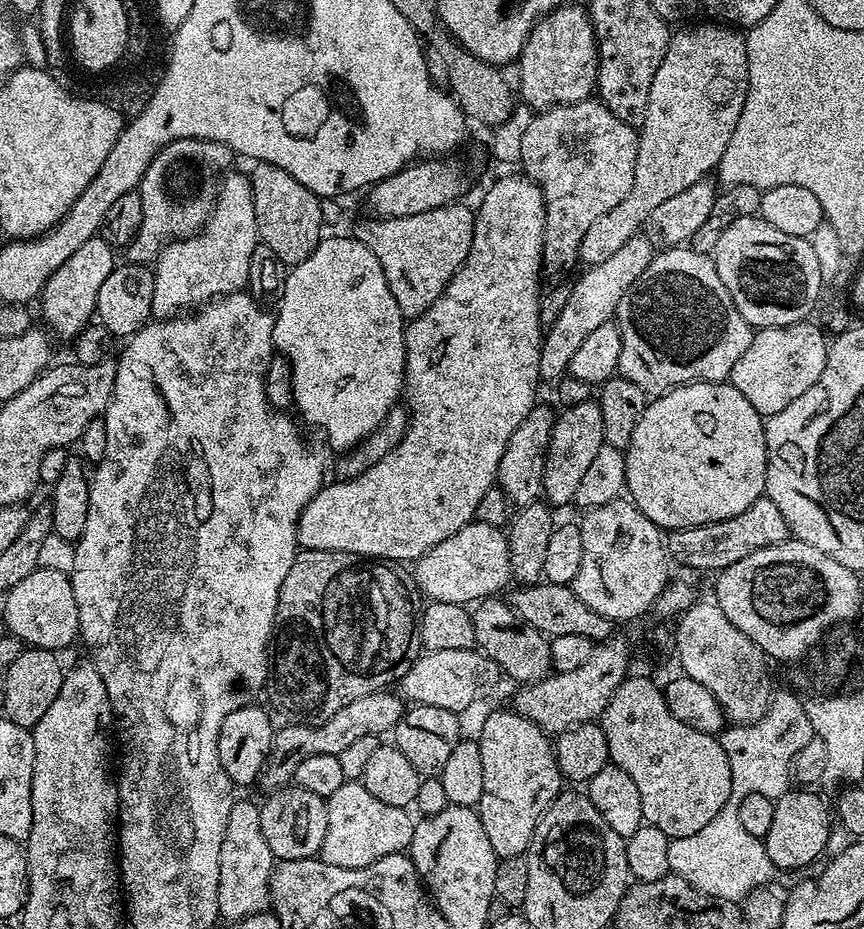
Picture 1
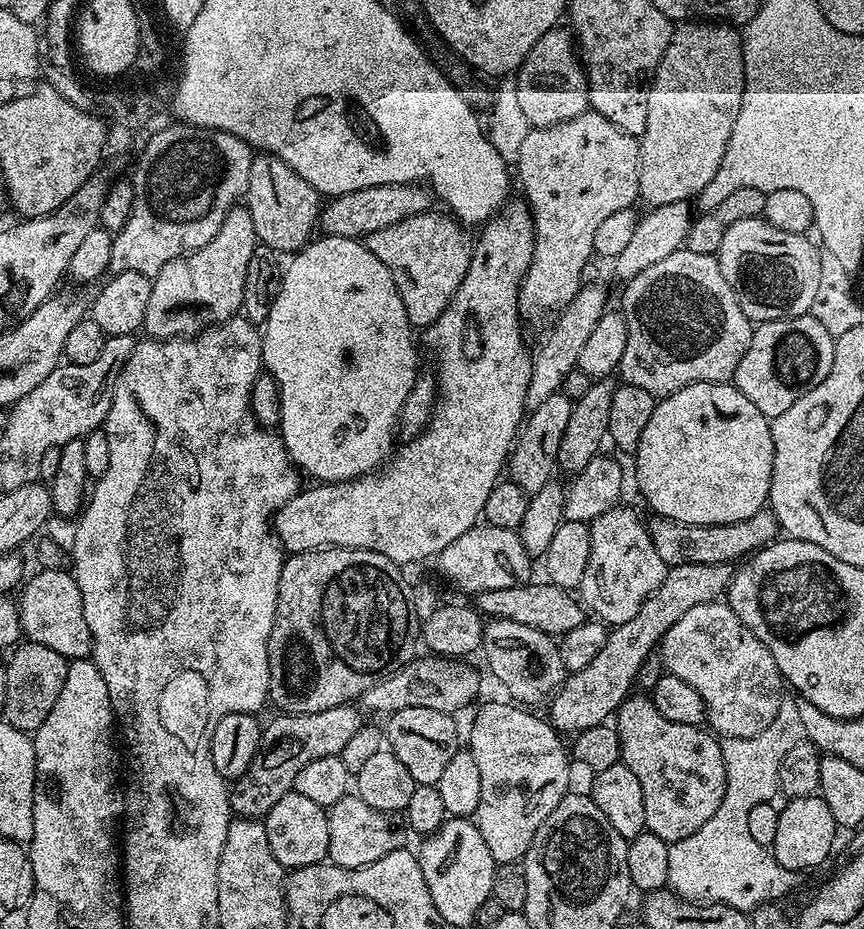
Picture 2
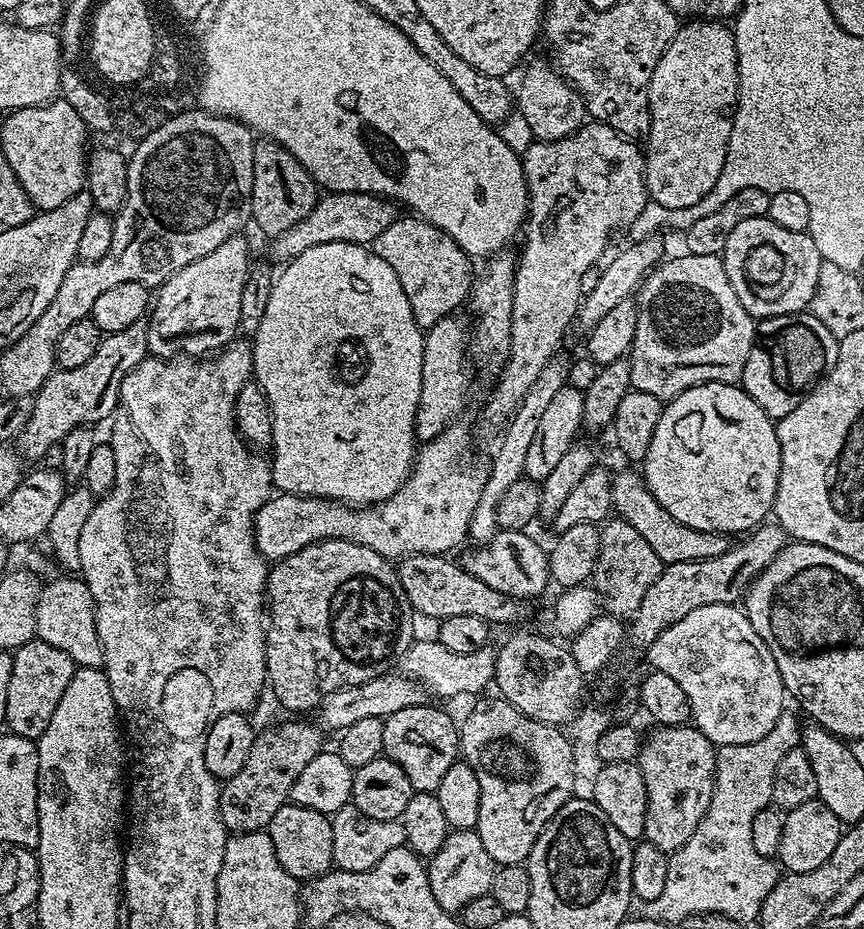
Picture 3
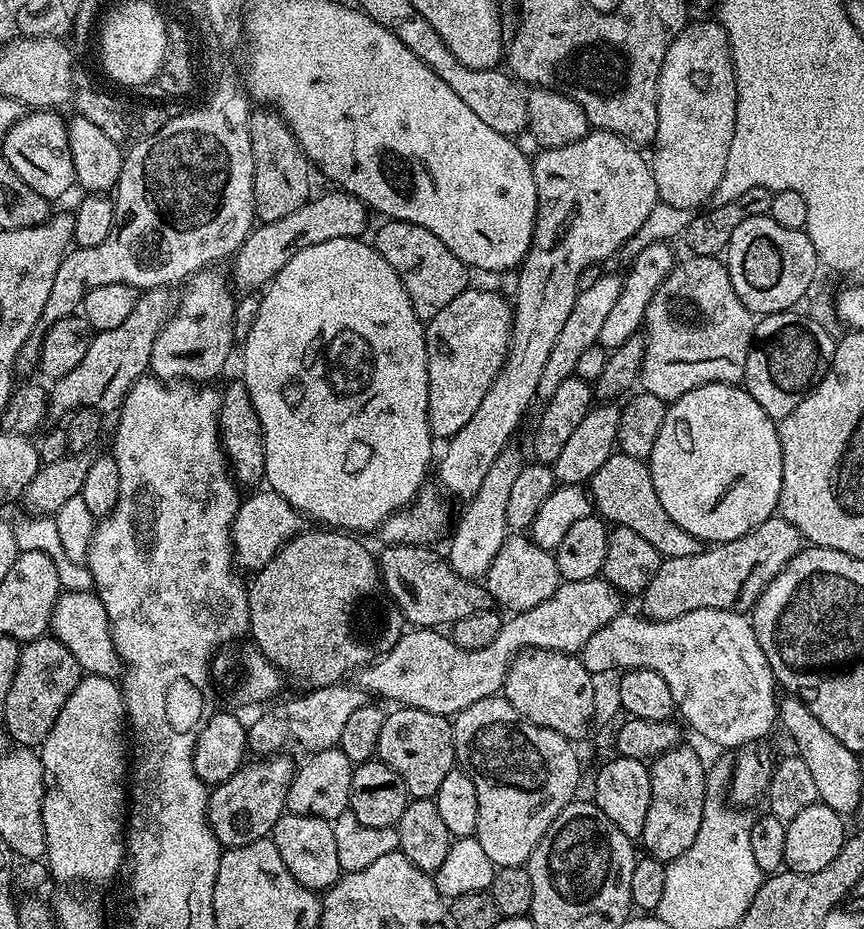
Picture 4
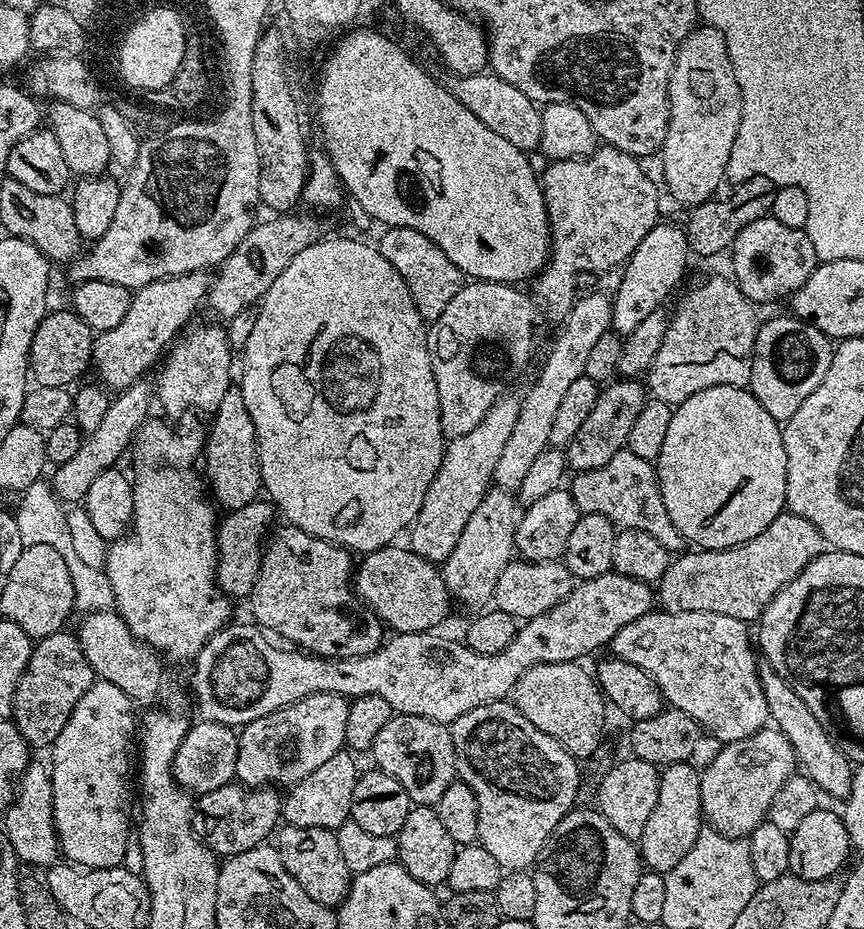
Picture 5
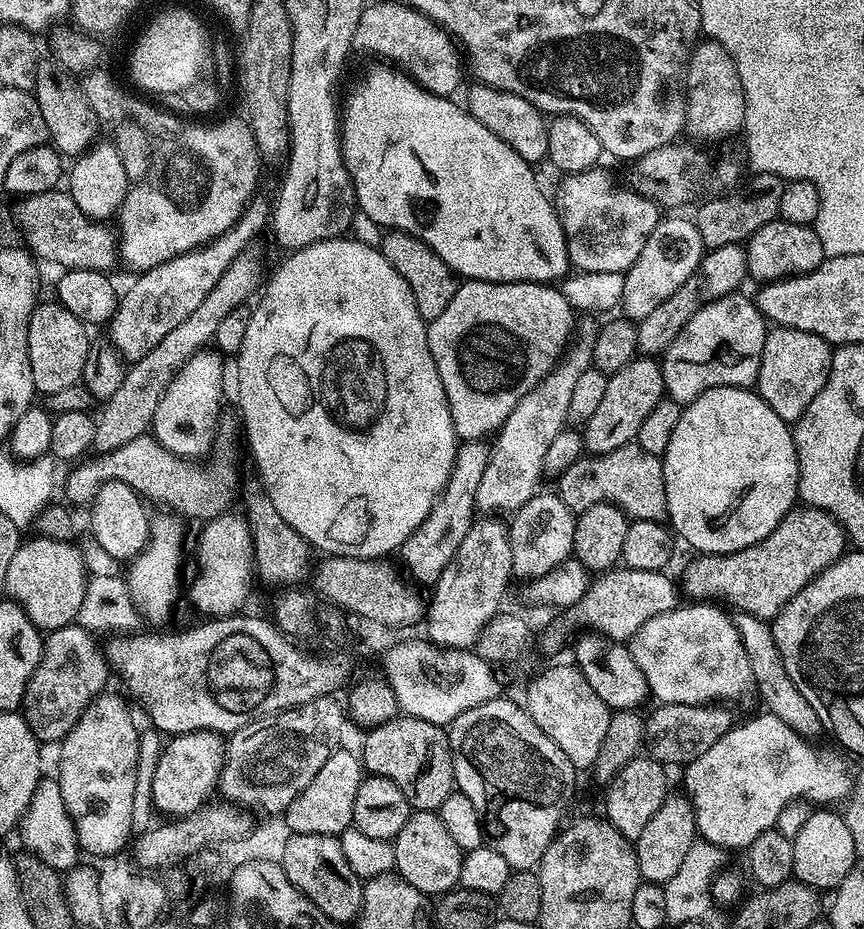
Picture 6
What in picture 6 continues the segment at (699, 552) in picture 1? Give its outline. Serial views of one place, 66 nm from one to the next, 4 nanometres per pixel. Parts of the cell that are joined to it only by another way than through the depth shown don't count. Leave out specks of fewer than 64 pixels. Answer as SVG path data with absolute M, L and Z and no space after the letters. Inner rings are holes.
M633 442L601 456L585 455L566 474L558 477L558 495L574 513L590 510L590 506L613 504L624 511L629 521L657 520L667 517L666 482L664 461L654 454L646 454L639 444Z

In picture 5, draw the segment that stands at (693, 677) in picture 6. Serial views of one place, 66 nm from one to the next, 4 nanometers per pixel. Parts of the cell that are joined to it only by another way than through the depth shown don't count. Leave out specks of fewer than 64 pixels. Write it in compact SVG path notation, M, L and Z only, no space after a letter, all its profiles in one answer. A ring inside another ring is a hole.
M653 610L634 618L628 626L622 626L610 643L611 655L642 669L660 687L660 694L671 707L690 714L705 733L717 736L720 742L729 744L759 732L769 723L766 694L762 694L762 682L758 667L758 656L754 644L748 641L745 621L726 618L726 614L687 612L674 614Z

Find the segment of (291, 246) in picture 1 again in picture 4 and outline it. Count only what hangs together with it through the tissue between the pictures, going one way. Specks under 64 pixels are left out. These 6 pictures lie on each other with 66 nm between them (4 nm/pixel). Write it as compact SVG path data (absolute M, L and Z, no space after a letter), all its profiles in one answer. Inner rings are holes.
M275 110L256 111L248 118L250 142L254 150L254 206L257 221L269 224L286 218L288 214L294 214L294 210L308 203L313 195L313 173L310 171L308 157L300 149L300 143L296 141L280 113Z

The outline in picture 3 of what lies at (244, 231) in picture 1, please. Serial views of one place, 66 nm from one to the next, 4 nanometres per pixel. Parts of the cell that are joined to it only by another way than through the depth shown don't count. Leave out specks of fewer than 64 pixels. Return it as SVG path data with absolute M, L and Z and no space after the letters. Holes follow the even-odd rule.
M237 234L226 238L218 250L210 250L210 254L190 262L190 266L182 266L182 270L175 272L165 284L155 289L154 303L146 320L148 350L153 357L176 358L183 354L188 358L204 358L237 339L242 314L242 286L246 286L250 271L248 244L242 237Z

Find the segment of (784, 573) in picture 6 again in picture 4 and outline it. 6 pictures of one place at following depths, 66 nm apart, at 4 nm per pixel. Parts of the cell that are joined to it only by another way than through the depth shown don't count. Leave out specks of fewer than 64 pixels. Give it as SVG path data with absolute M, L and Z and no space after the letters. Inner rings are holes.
M773 514L742 538L725 544L705 547L690 558L661 559L654 578L645 586L643 615L649 620L682 618L694 610L726 610L741 614L751 613L762 590L800 552L800 531L786 518Z

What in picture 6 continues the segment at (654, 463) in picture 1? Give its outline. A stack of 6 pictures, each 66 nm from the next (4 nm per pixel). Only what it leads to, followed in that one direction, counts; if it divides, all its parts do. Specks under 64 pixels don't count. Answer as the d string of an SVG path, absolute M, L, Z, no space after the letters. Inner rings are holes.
M711 388L690 403L683 405L678 418L678 426L674 429L674 435L670 438L670 446L666 446L662 459L664 461L664 481L666 482L667 523L679 539L681 536L690 547L697 548L695 551L700 554L721 556L738 550L746 550L746 546L754 546L758 542L762 542L762 538L766 538L766 534L770 534L774 530L774 526L778 526L778 522L782 522L782 518L786 518L786 514L798 500L798 460L792 428L789 421L778 418L778 414L774 414L774 410L770 410L770 406L756 390Z

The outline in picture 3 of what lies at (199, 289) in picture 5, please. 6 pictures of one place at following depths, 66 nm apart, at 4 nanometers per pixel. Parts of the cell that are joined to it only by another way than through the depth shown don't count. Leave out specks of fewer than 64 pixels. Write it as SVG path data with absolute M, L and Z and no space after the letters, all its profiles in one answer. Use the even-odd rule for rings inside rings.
M139 323L126 330L107 333L101 339L94 358L90 358L86 366L60 368L53 372L48 381L34 393L29 422L18 437L19 455L25 461L43 461L46 450L60 444L76 427L96 426L99 420L107 421L116 411L120 387L126 374L133 372L148 355L148 333L145 325Z

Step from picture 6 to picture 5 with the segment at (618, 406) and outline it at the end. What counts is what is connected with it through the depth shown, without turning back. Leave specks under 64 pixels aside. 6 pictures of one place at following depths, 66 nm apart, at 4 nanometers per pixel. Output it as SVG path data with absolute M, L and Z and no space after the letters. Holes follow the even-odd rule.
M616 378L607 386L601 387L598 402L590 410L586 422L578 429L578 434L566 445L568 466L573 473L585 472L598 466L606 466L614 454L625 451L628 446L630 429L638 414L642 414L646 403L646 388L636 378Z

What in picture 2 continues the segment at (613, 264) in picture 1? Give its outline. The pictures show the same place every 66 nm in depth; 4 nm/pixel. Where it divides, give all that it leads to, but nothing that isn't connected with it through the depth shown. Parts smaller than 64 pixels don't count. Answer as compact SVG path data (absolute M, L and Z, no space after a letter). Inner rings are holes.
M588 282L581 287L579 294L564 307L564 311L555 317L556 325L549 330L544 345L538 350L535 349L532 358L532 377L528 387L527 403L529 409L537 408L542 402L546 402L546 398L550 398L550 394L563 389L566 374L570 374L570 370L574 370L579 365L582 346L586 346L589 340L590 330L598 326L602 314L608 307L607 294L598 285Z

